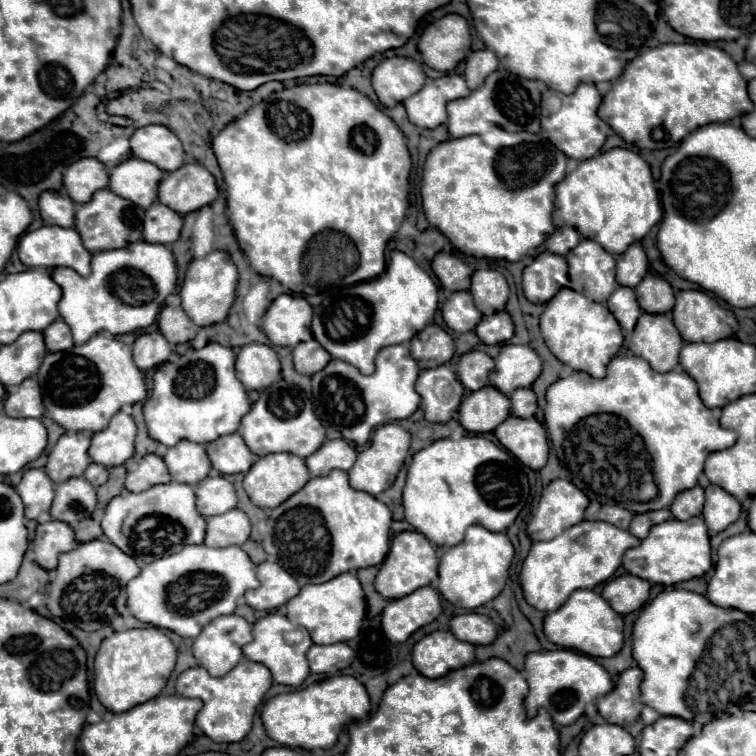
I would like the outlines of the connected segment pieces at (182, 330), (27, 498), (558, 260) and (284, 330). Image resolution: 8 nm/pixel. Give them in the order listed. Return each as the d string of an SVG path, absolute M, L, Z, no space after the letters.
M172 306L162 308L158 318L158 328L170 344L190 342L198 332L198 326L186 316L186 312L182 308L172 308Z
M26 470L20 484L16 486L16 492L24 502L24 516L36 520L42 512L50 510L54 484L52 480L48 480L48 474L44 470Z
M542 252L524 270L522 290L534 304L546 304L564 286L568 286L568 266L558 254Z
M280 294L262 320L262 330L276 346L294 348L300 342L312 340L310 332L312 306L292 294Z

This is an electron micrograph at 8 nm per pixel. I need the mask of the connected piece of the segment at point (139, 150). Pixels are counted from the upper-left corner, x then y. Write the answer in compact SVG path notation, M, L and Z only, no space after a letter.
M162 124L136 128L130 136L130 146L136 158L148 160L164 172L172 172L184 164L182 142Z

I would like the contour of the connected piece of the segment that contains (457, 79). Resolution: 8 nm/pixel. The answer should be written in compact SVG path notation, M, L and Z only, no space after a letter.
M448 74L424 84L420 92L410 96L402 104L406 106L412 124L420 128L436 128L446 122L446 104L450 100L468 96L468 92L470 90L462 76Z

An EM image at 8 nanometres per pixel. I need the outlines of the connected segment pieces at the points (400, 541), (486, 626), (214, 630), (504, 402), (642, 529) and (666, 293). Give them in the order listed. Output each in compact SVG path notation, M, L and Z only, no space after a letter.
M408 530L408 532L400 532L392 538L390 544L390 552L382 564L382 568L378 570L376 576L376 590L386 598L386 600L396 600L402 596L412 594L414 590L432 584L438 578L438 554L434 544L420 532L416 530Z
M476 612L454 616L450 620L450 630L458 640L470 644L490 644L496 640L496 624L488 616Z
M236 614L218 616L202 628L192 654L210 676L224 676L242 660L242 646L248 642L252 642L252 624Z
M484 386L470 392L458 408L460 424L474 434L492 432L500 422L510 416L510 400L500 390Z
M668 508L654 510L654 512L644 512L644 514L636 514L636 516L632 518L632 524L630 524L628 532L632 532L636 538L642 540L644 536L648 536L648 532L650 532L650 528L652 528L654 524L664 522L664 520L668 520L670 516L672 516L672 514L670 514Z
M652 272L644 276L644 280L636 286L636 296L640 308L650 314L670 312L674 304L674 288L664 278Z

